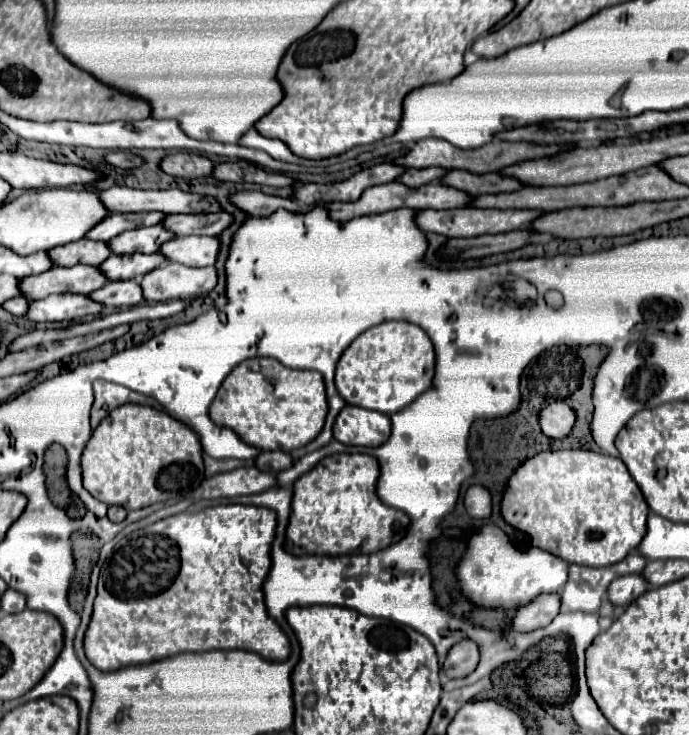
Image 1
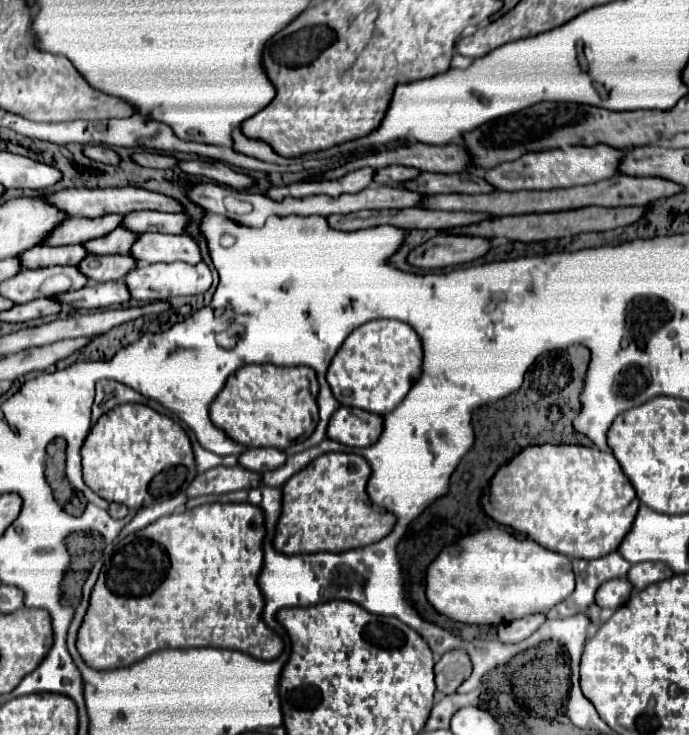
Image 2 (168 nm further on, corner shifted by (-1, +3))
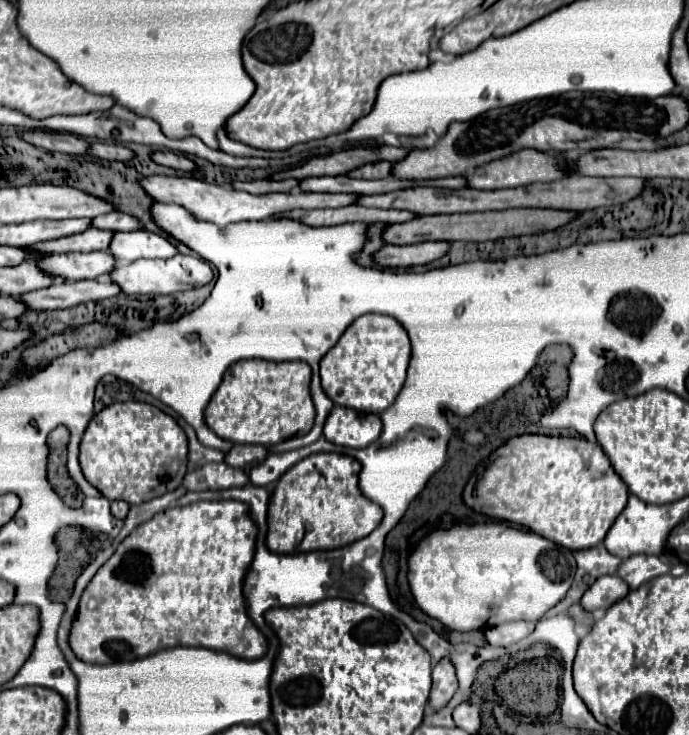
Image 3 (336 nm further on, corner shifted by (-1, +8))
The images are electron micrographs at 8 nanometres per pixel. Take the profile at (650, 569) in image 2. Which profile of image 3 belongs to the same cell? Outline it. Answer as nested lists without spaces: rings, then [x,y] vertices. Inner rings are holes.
[[[632,555],[618,567],[618,577],[622,577],[630,589],[636,589],[646,581],[668,573],[668,569],[668,563],[664,563],[658,555]]]

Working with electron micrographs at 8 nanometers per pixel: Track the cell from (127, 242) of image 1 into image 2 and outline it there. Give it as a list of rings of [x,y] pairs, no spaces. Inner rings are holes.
[[[118,226],[118,230],[112,230],[102,238],[84,242],[82,246],[88,254],[128,254],[130,246],[134,244],[134,238],[138,238],[134,232]]]

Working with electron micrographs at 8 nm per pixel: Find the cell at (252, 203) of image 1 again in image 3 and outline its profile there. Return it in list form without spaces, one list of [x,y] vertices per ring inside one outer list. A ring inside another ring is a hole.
[[[152,175],[142,179],[142,187],[158,201],[158,203],[176,203],[186,207],[194,217],[202,219],[202,221],[212,221],[216,223],[220,229],[226,229],[232,223],[240,223],[240,221],[262,221],[268,219],[276,213],[286,213],[292,209],[338,209],[338,207],[346,207],[346,205],[354,205],[354,197],[360,195],[352,195],[352,193],[302,193],[302,191],[292,191],[292,193],[268,193],[268,195],[250,195],[246,191],[238,191],[232,187],[220,187],[220,185],[210,185],[202,179],[194,179],[194,177],[168,177],[168,175]]]

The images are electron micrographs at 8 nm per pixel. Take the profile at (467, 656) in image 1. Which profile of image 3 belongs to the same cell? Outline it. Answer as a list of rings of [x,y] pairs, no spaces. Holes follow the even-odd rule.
[[[446,657],[436,663],[432,671],[432,691],[430,691],[430,705],[434,709],[444,707],[452,695],[458,689],[458,679],[456,679],[456,669],[452,661]]]

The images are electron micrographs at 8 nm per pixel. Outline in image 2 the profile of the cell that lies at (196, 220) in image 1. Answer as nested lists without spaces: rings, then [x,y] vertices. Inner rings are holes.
[[[130,212],[122,220],[122,228],[142,234],[140,228],[182,228],[182,230],[156,230],[164,234],[182,234],[184,226],[188,224],[188,216],[184,214],[164,214],[164,212]]]

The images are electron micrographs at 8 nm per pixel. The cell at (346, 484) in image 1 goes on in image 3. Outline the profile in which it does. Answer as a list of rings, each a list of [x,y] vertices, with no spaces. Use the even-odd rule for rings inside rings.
[[[314,453],[290,467],[270,499],[266,545],[274,553],[306,553],[338,549],[370,535],[382,521],[380,505],[366,499],[358,487],[362,465],[340,453]]]

